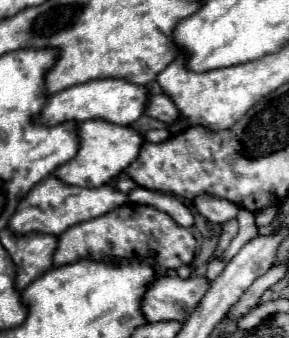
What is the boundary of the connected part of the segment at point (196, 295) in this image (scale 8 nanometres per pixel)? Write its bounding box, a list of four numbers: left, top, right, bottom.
[142,274,208,322]

